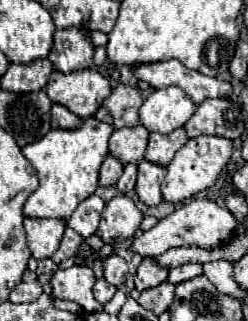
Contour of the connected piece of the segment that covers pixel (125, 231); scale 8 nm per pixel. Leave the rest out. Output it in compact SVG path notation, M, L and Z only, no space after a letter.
M120 194L104 206L96 236L100 236L104 244L116 244L120 240L132 238L140 222L142 222L142 212L128 196Z

